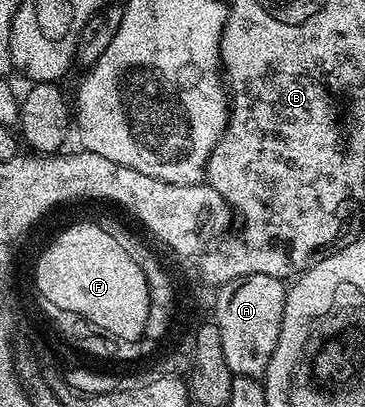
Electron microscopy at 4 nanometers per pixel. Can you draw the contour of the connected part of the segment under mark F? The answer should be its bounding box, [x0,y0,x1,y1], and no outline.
[39,226,149,343]

